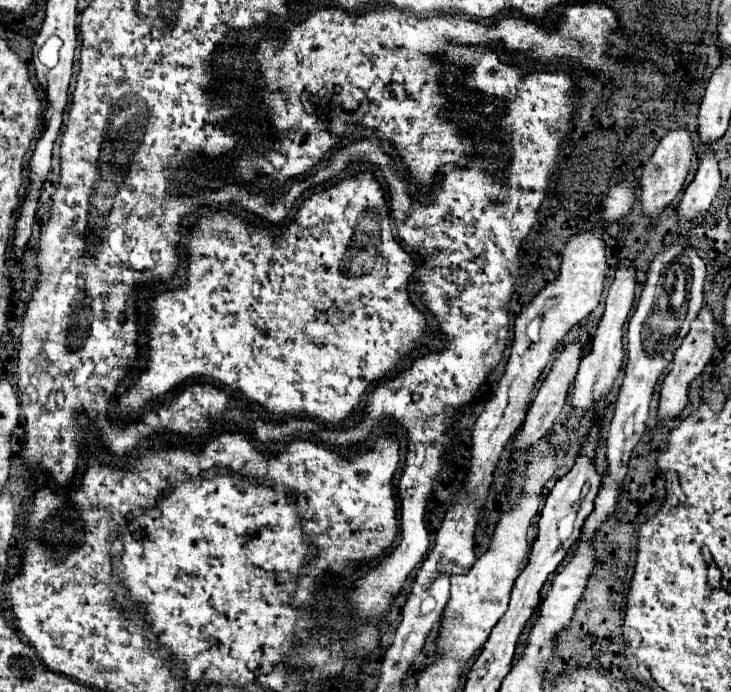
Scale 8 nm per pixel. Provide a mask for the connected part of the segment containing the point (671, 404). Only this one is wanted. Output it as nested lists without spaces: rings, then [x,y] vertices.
[[[705,305],[697,319],[693,319],[691,323],[691,329],[689,333],[685,335],[683,343],[679,345],[679,349],[675,351],[675,357],[673,357],[673,369],[669,371],[669,375],[665,377],[663,385],[661,385],[661,401],[659,401],[659,419],[673,419],[677,415],[681,415],[683,407],[687,405],[687,387],[689,383],[703,371],[703,367],[709,363],[713,351],[715,351],[715,315],[713,315],[713,309],[709,305]]]

